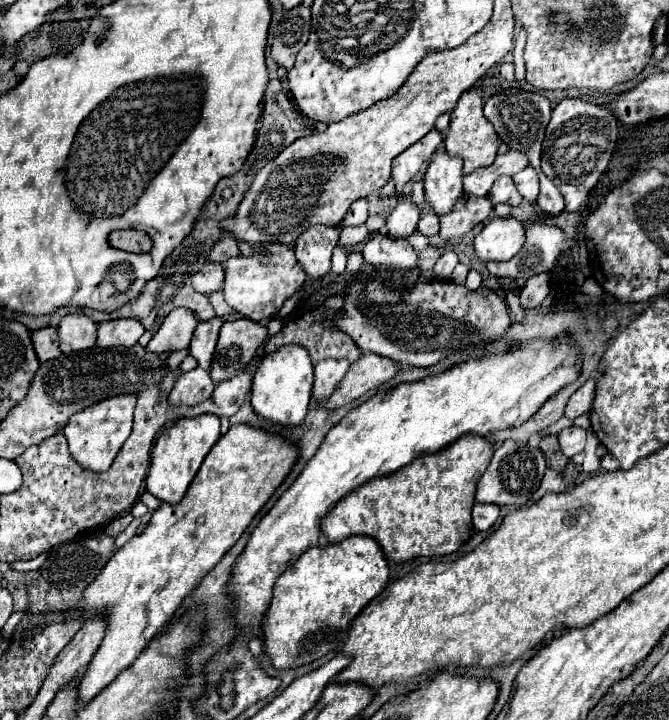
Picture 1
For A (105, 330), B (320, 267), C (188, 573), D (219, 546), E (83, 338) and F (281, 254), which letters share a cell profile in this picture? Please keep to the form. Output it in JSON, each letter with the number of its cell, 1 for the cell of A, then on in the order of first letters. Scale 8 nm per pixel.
{"A":1,"B":2,"C":3,"D":3,"E":4,"F":5}

